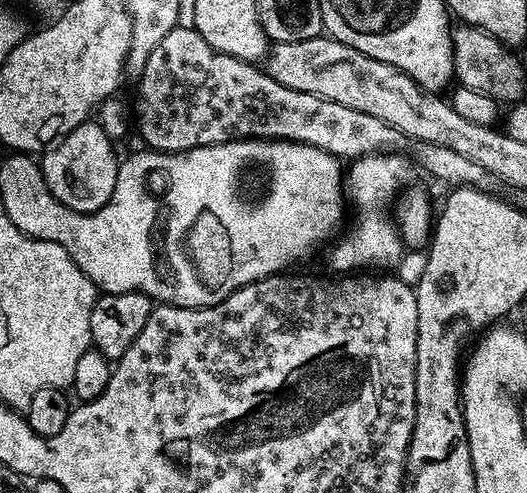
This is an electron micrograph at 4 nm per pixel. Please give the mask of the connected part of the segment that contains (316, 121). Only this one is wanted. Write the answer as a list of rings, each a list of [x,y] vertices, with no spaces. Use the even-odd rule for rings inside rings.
[[[177,25],[154,48],[140,75],[138,128],[144,144],[160,153],[176,153],[240,138],[281,138],[284,142],[322,148],[322,152],[330,152],[341,160],[359,160],[378,154],[407,154],[415,165],[417,163],[436,179],[450,184],[449,187],[472,186],[475,190],[494,195],[503,193],[502,190],[506,188],[500,176],[487,172],[482,164],[469,160],[450,148],[410,138],[399,132],[398,128],[386,124],[386,120],[378,120],[378,116],[370,116],[367,112],[358,112],[358,108],[346,108],[346,104],[334,104],[334,100],[286,88],[286,84],[278,84],[278,80],[270,77],[267,71],[258,69],[260,68],[253,63],[219,53],[206,44],[205,38],[196,29]]]

